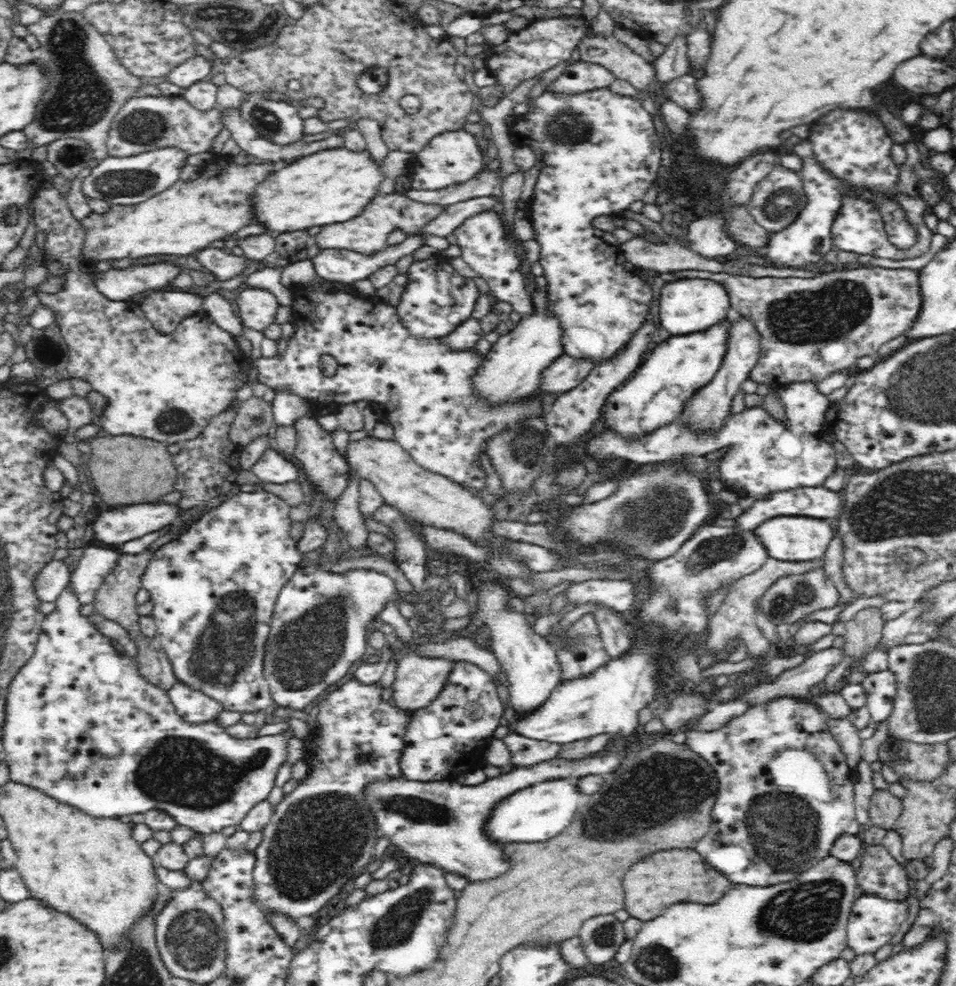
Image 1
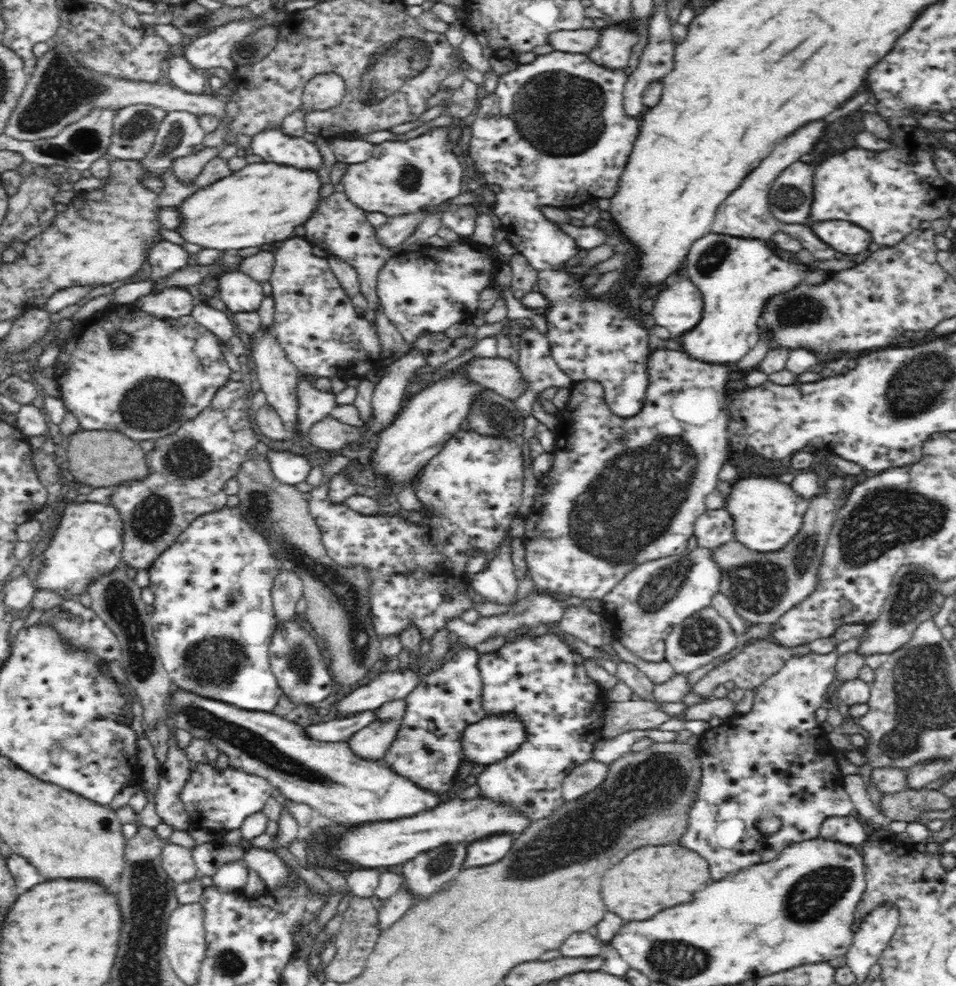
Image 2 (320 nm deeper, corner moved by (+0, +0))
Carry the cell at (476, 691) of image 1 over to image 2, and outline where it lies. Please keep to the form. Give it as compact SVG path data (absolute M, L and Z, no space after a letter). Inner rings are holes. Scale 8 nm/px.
M471 648L451 654L442 666L426 674L418 687L406 698L408 707L403 726L398 730L396 740L392 742L383 758L396 774L404 775L428 790L443 794L451 793L450 788L454 784L456 770L461 767L462 760L465 760L464 730L489 717L484 707L484 682L480 673L480 656L476 649Z

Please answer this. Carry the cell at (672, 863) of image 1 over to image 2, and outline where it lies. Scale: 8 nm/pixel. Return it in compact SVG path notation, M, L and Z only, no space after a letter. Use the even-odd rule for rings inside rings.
M648 846L626 856L616 868L608 870L602 886L604 902L610 912L620 914L626 922L652 918L664 908L692 902L694 894L712 880L706 858L682 846Z

